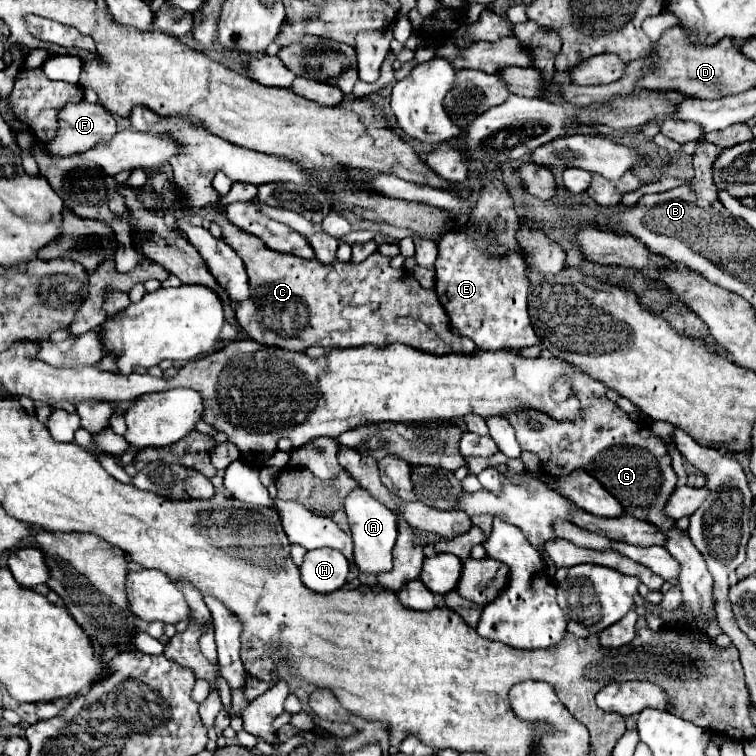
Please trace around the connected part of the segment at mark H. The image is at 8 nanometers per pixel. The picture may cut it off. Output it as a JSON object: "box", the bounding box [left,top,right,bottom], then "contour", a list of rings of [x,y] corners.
{"box":[301,548,349,592],"contour":[[[317,548],[305,554],[301,564],[301,580],[313,592],[335,592],[339,590],[349,574],[347,558],[333,548]]]}

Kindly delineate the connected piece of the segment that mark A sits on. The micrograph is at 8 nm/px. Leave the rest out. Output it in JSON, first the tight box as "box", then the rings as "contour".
{"box":[345,486,397,574],"contour":[[[355,486],[345,498],[345,514],[351,526],[351,536],[355,542],[355,564],[365,574],[383,574],[391,570],[391,550],[397,540],[397,516],[393,510],[387,510],[377,498],[371,498],[369,490],[363,486]]]}

